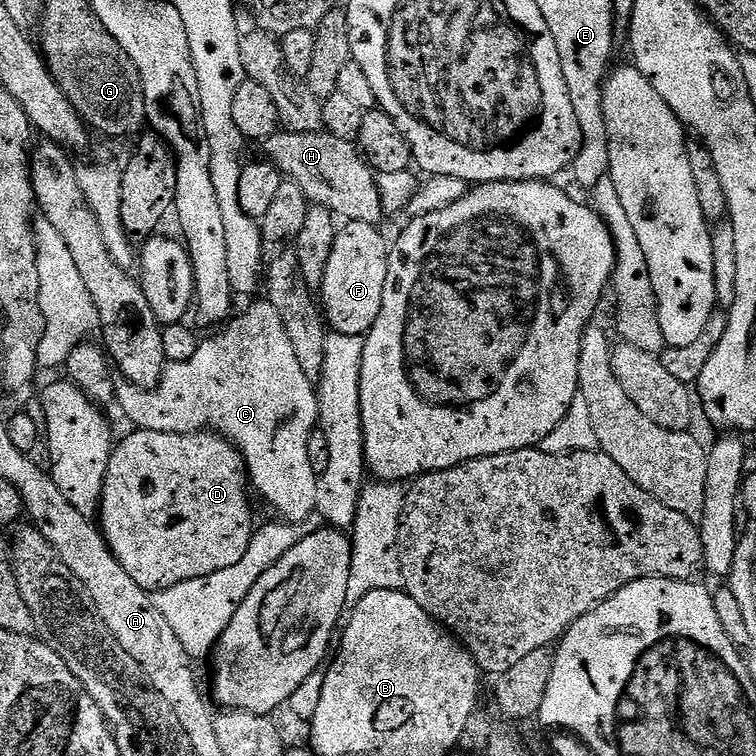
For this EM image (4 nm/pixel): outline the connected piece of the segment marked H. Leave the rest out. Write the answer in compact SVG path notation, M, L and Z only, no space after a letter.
M281 130L263 141L262 148L264 148L263 155L270 158L287 179L298 182L298 186L302 186L302 194L306 194L306 198L312 204L321 204L323 208L329 208L341 221L357 220L363 224L379 225L380 219L385 219L384 203L376 185L377 173L373 172L372 167L368 165L359 147L353 141L334 138L323 130L318 132Z

